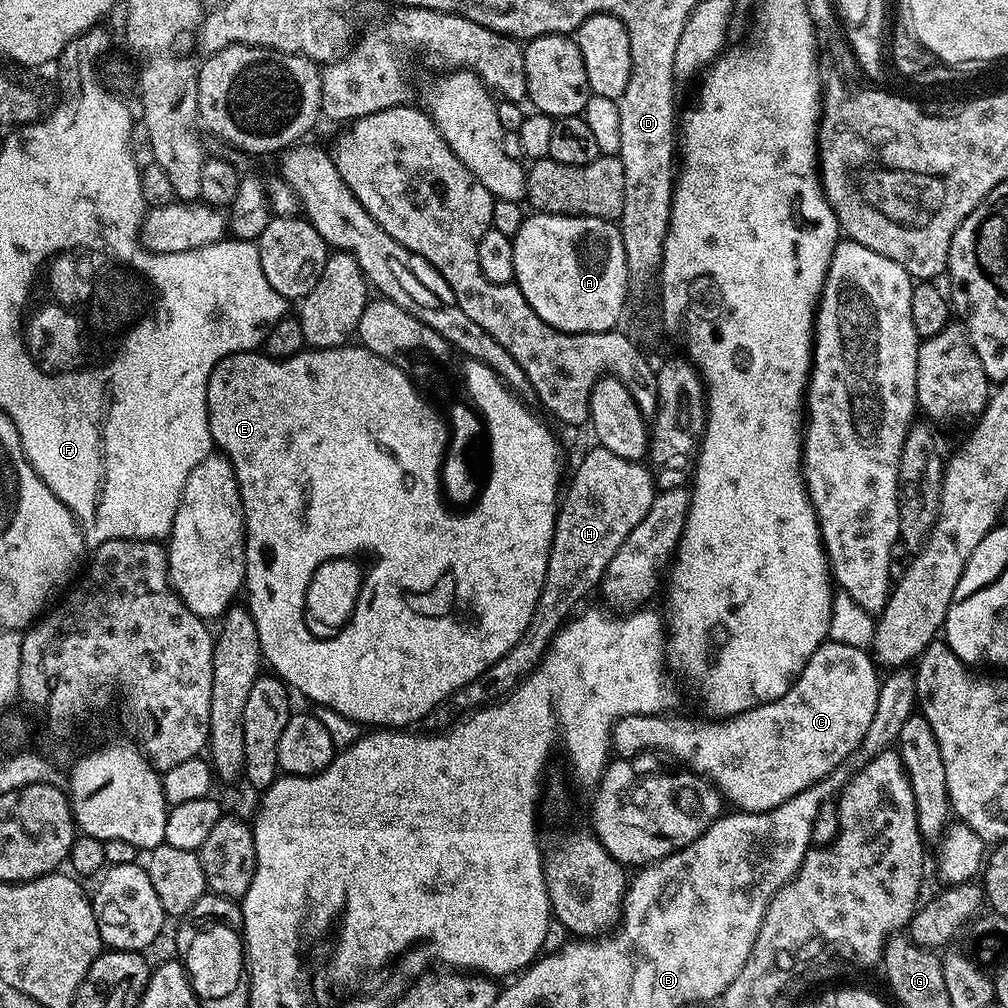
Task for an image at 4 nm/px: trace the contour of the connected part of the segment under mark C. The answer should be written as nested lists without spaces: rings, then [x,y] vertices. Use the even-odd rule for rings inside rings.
[[[825,642],[812,655],[802,674],[792,683],[792,689],[782,698],[760,704],[736,716],[716,718],[713,724],[691,724],[688,720],[671,720],[668,714],[627,716],[612,725],[612,752],[620,758],[636,758],[639,752],[661,752],[673,756],[677,765],[703,778],[719,789],[720,795],[733,809],[742,812],[765,812],[782,806],[794,794],[818,783],[860,747],[874,709],[878,707],[881,673],[865,649]]]

